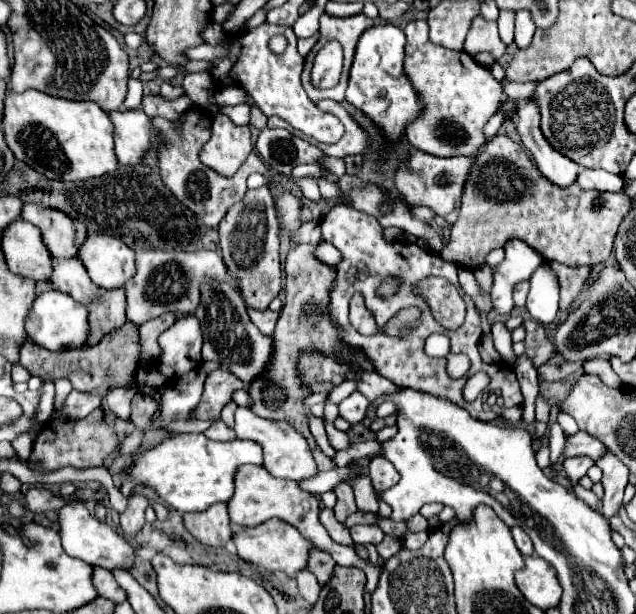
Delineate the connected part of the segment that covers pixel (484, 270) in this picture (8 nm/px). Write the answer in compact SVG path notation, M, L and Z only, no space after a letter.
M483 265L483 267L475 269L473 273L475 273L475 277L477 277L477 281L479 281L481 289L483 289L483 293L489 293L491 291L491 267Z

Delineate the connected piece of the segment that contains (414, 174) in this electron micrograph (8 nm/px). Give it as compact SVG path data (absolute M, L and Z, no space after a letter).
M417 149L407 153L407 165L399 167L395 175L397 189L405 203L419 203L431 207L439 217L443 217L449 225L455 223L455 209L461 203L463 181L467 181L467 171L471 171L471 163L475 155L455 155L455 157L435 157Z

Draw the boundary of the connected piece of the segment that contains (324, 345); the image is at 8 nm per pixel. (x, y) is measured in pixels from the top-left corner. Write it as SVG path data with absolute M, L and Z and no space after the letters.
M297 245L289 251L287 255L287 263L285 263L285 305L281 309L273 339L275 339L275 355L273 355L273 363L267 365L267 371L263 371L263 375L257 375L257 379L253 383L247 385L247 393L251 399L251 411L257 413L259 417L267 417L267 419L285 419L289 421L295 429L303 431L315 463L319 467L319 471L329 471L335 467L333 459L329 459L327 455L323 455L323 451L317 447L311 431L309 431L309 415L311 411L303 405L305 397L311 395L311 391L303 391L303 381L299 375L299 357L301 353L311 353L311 351L323 351L323 355L331 355L335 357L339 363L351 363L355 351L355 347L345 345L343 341L339 341L337 331L331 323L331 317L327 315L327 303L329 303L329 293L335 281L335 269L327 267L325 263L319 263L319 259L315 259L315 247L317 245Z

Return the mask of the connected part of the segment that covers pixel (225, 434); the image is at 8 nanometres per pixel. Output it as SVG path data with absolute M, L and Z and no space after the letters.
M221 419L213 421L211 427L205 431L205 435L209 439L215 439L215 441L231 441L231 439L235 439L235 431L229 429Z

